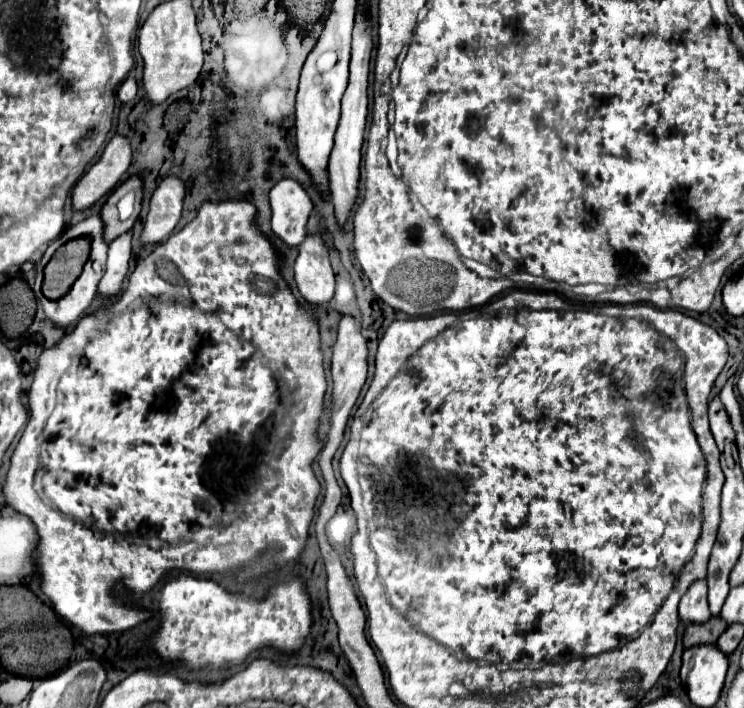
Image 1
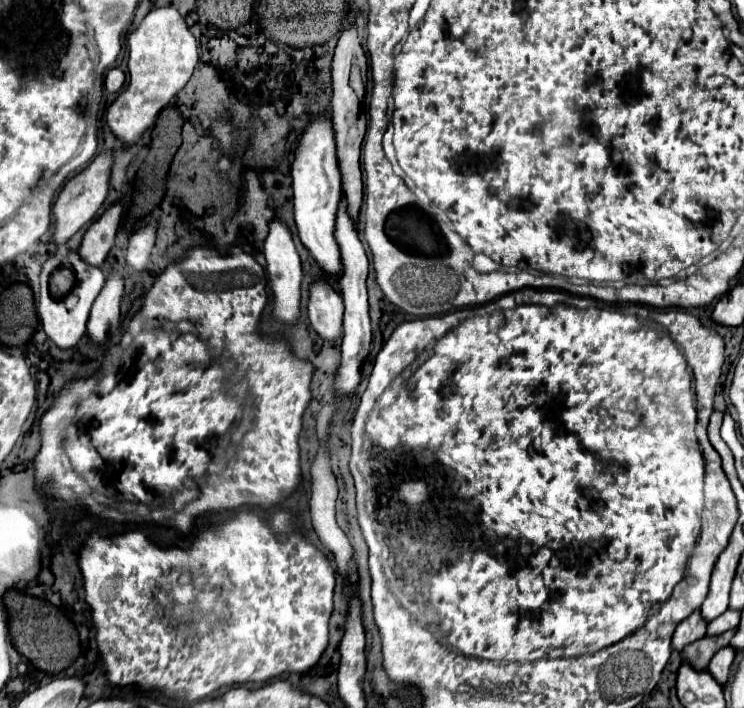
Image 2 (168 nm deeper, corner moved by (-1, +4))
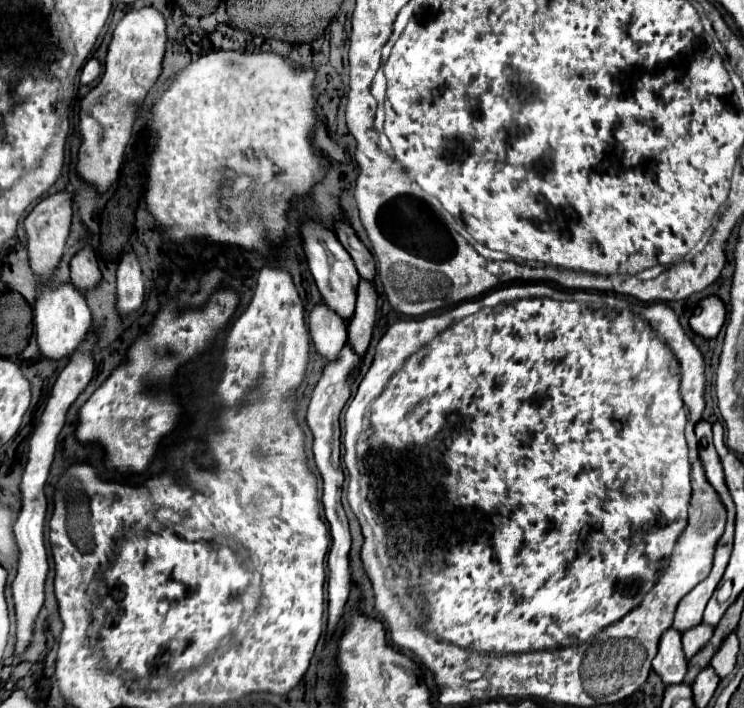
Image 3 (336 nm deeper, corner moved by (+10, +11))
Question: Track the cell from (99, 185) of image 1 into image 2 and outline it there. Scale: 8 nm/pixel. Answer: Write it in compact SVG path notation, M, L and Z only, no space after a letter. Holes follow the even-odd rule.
M104 152L100 154L96 160L92 160L92 164L82 170L78 176L74 176L72 180L68 180L62 188L62 192L58 194L54 206L52 206L52 216L54 216L54 242L58 246L66 244L84 224L88 224L94 214L98 212L98 208L102 206L106 194L108 194L108 180L110 180L110 168L112 168L112 154Z

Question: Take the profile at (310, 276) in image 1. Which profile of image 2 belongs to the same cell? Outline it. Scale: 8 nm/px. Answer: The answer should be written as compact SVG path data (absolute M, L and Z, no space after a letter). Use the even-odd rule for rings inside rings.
M318 280L310 288L310 302L308 302L308 318L312 328L328 342L342 338L342 316L344 304L338 292L324 280Z

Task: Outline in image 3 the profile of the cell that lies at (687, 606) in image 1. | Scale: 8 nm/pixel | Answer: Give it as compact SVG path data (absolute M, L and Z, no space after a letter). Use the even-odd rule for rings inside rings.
M669 627L659 641L657 657L653 659L653 669L663 677L665 685L681 683L687 671L687 659L681 651L681 633Z

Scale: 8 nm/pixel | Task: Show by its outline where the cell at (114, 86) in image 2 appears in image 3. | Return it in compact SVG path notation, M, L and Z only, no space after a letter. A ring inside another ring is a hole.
M89 59L81 71L81 83L89 85L101 75L101 63L97 59Z

